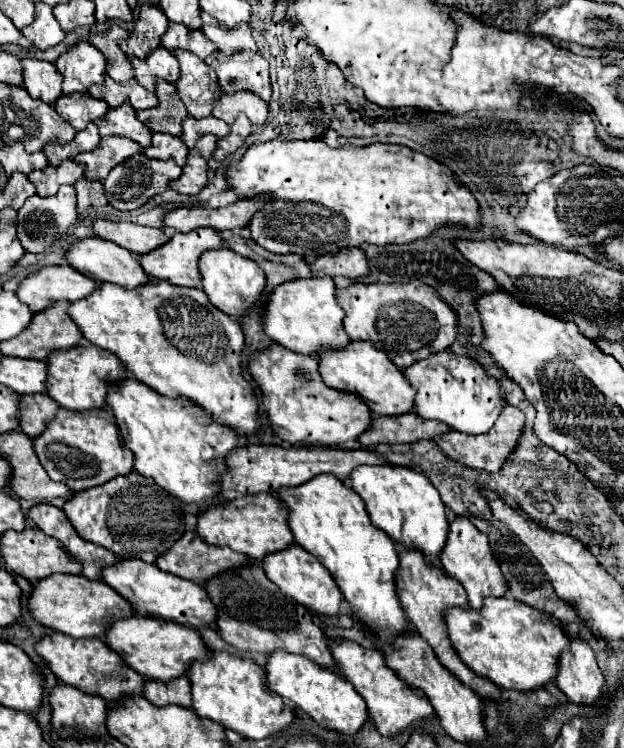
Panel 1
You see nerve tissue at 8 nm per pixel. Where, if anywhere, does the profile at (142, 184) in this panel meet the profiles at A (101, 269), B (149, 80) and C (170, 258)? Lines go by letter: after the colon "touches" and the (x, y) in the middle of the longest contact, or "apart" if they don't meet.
A: apart
B: apart
C: apart

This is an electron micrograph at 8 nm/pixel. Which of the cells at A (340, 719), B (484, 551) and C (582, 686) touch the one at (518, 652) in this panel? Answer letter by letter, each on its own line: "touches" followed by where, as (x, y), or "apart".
A: apart
B: touches (484, 602)
C: touches (558, 658)

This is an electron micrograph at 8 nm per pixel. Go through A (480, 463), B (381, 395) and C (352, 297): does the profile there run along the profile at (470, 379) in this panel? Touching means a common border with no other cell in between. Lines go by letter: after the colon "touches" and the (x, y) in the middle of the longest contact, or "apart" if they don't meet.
A: touches (481, 433)
B: touches (412, 387)
C: touches (424, 358)

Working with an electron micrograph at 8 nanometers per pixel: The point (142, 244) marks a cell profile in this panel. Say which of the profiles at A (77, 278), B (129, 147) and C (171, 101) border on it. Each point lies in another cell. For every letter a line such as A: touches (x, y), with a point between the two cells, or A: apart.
A: apart
B: apart
C: apart

